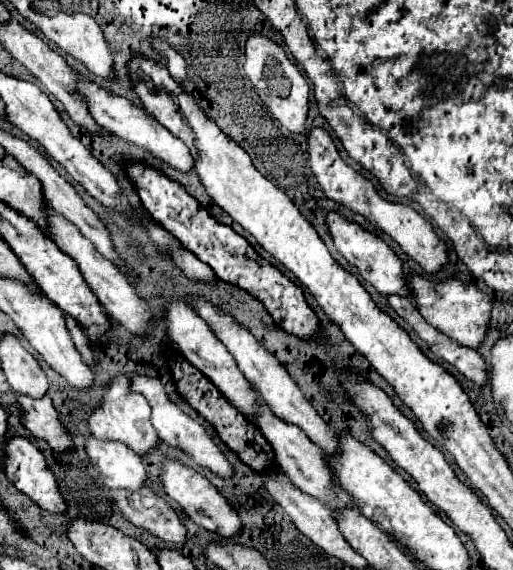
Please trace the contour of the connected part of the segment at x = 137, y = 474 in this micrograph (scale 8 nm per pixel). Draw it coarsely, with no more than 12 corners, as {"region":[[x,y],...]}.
{"region":[[84,442],[108,488],[138,490],[140,456],[122,442]]}

